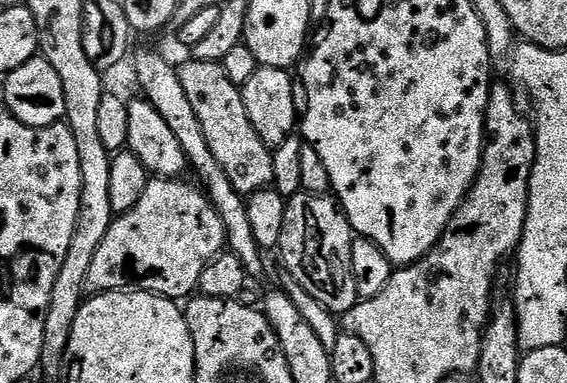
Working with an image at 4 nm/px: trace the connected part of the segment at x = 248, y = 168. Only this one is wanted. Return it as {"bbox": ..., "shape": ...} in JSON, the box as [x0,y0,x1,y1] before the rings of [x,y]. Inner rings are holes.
{"bbox":[177,57,274,197],"shape":[[[193,57],[187,59],[186,64],[177,68],[180,84],[184,85],[192,108],[198,114],[212,156],[223,166],[228,180],[243,197],[267,190],[274,182],[274,152],[264,145],[264,141],[260,141],[256,129],[252,129],[248,109],[244,109],[241,86],[231,81],[221,63],[200,61]]]}

